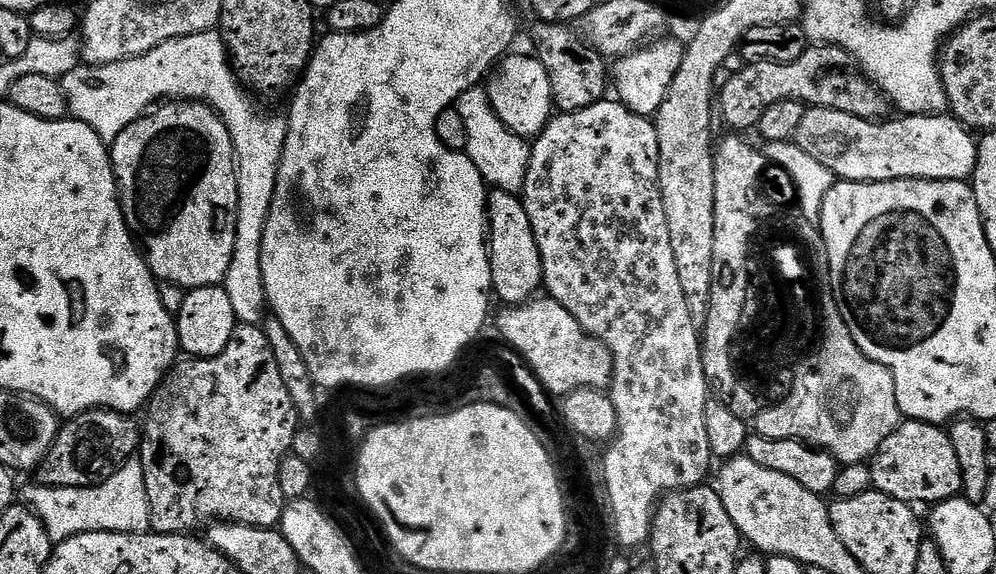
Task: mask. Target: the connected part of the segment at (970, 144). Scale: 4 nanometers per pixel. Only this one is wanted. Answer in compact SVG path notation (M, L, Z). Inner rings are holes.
M809 107L805 111L802 118L802 126L798 126L796 135L794 137L794 144L799 151L806 153L808 157L815 160L818 164L823 164L833 177L840 180L857 180L863 184L869 184L870 182L886 182L887 180L962 180L967 181L976 169L976 163L978 162L978 156L980 154L980 146L975 136L965 125L961 124L955 116L951 114L933 114L930 116L909 116L907 114L899 117L901 120L896 120L893 124L884 124L888 122L873 122L871 120L865 120L863 116L851 116L845 112L839 112L833 108L814 108Z

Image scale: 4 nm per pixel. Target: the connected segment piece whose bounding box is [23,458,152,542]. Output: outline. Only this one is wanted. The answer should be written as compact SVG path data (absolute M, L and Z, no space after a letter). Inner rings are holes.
M139 459L123 464L114 475L92 484L88 488L51 488L37 483L36 488L24 492L23 503L31 507L46 526L53 542L68 540L71 536L87 532L147 533L152 526L152 515L146 494L146 478Z

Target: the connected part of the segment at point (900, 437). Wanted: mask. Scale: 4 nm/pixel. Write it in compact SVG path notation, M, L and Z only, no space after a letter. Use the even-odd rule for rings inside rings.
M905 419L899 428L895 428L871 457L870 467L875 491L913 506L935 506L941 500L961 495L964 487L951 435L941 425L927 424L922 420Z

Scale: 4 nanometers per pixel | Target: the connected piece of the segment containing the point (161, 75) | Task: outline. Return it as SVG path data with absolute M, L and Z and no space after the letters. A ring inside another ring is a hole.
M216 30L190 34L162 42L162 46L146 54L113 64L93 66L81 63L79 68L70 70L70 74L62 77L60 85L69 100L71 115L93 128L109 146L115 142L118 134L122 134L122 130L126 130L126 126L163 100L195 100L220 113L232 135L240 177L236 249L222 287L226 294L230 294L237 321L240 324L259 325L265 319L266 304L262 278L262 238L274 198L278 166L286 146L288 122L283 115L263 116L252 105L251 98L244 93L245 85L238 79L230 63L228 45L223 35Z

